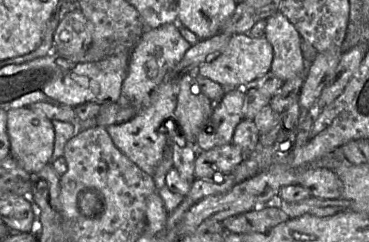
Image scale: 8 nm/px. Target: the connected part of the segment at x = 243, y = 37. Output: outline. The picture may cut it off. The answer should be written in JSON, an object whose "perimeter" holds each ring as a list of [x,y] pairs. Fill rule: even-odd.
{"perimeter":[[[248,33],[232,36],[225,48],[213,56],[211,60],[202,63],[196,70],[201,75],[217,82],[225,89],[247,88],[257,79],[271,71],[273,48],[266,37],[251,37]]]}

